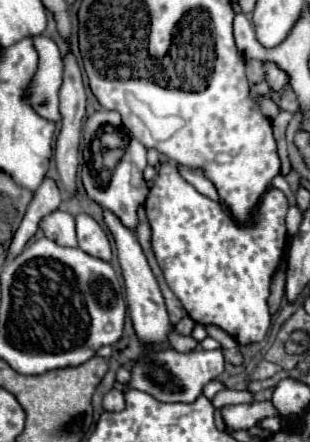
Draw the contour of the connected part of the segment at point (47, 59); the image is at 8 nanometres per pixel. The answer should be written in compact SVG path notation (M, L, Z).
M44 35L34 37L34 47L38 51L38 69L24 91L24 99L42 119L58 123L58 89L62 85L64 67L62 55L58 45Z

